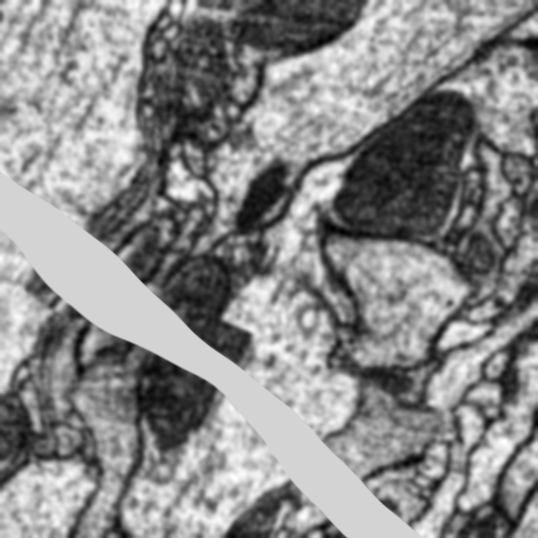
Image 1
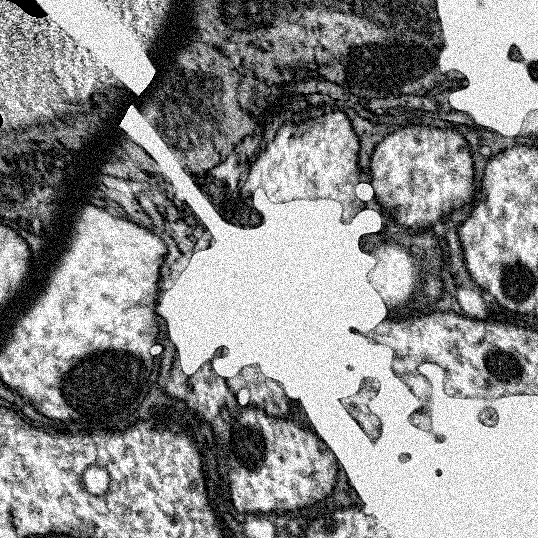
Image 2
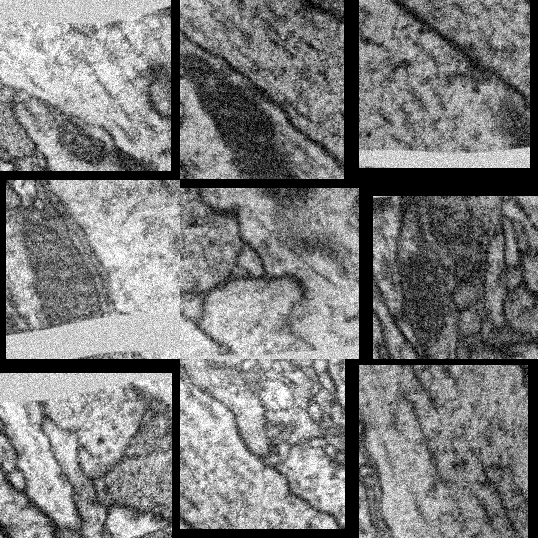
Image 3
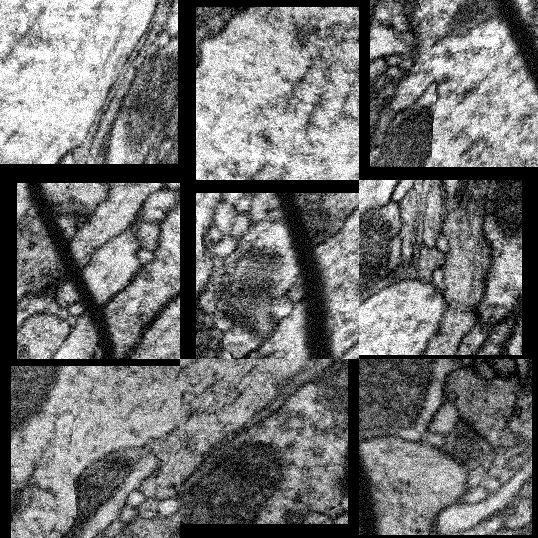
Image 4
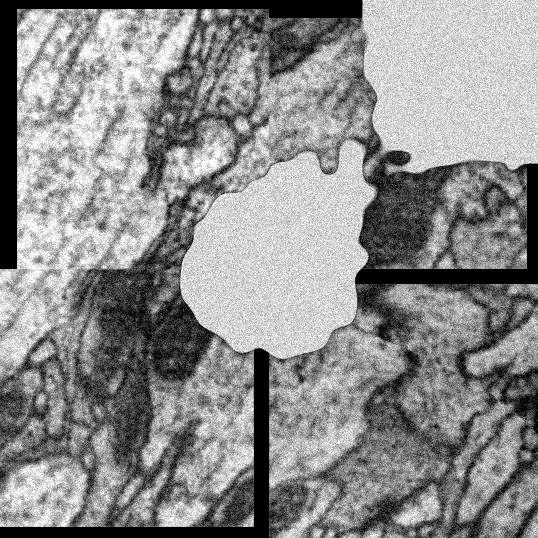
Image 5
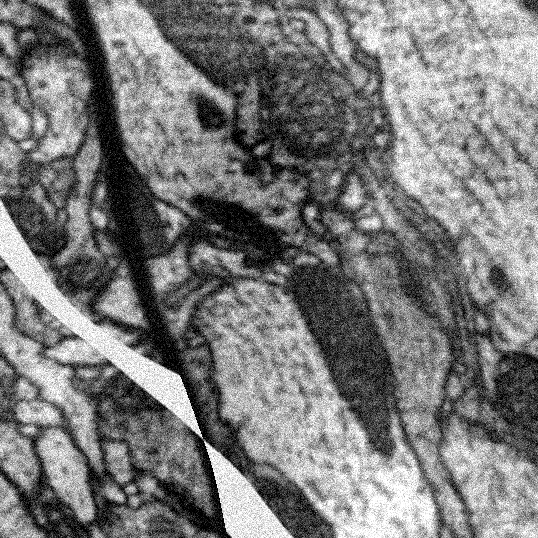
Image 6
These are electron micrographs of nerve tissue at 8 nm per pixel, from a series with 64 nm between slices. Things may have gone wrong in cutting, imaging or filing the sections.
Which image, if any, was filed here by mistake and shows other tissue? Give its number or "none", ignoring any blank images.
2

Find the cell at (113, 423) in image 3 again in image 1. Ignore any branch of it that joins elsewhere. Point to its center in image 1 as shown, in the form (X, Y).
(404, 299)

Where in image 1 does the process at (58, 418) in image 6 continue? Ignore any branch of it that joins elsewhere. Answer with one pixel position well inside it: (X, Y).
(488, 394)

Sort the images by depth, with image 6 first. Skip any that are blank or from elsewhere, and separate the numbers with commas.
6, 1, 4, 5, 3

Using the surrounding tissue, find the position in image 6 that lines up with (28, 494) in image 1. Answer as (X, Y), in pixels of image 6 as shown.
(521, 491)

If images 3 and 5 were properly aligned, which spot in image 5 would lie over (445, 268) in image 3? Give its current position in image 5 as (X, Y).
(107, 407)

